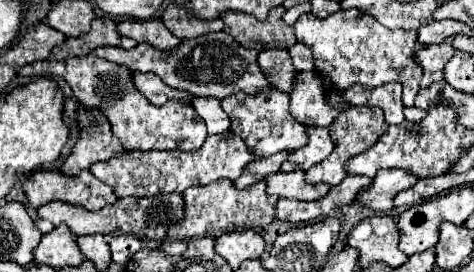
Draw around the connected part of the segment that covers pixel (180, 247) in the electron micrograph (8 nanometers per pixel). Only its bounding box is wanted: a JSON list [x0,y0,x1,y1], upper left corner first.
[160,241,188,255]

